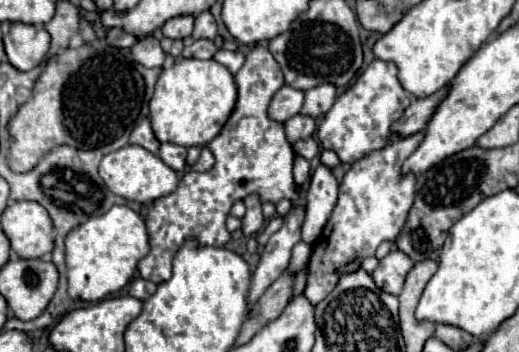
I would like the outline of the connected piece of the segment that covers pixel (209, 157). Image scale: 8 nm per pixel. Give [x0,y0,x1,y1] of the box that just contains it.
[192,147,214,171]

